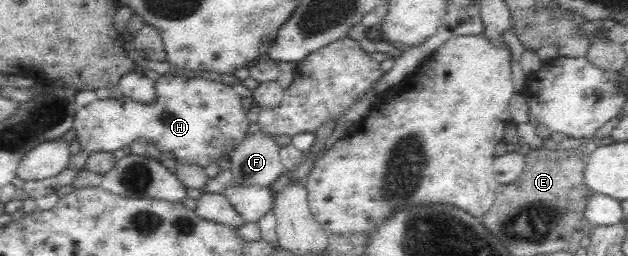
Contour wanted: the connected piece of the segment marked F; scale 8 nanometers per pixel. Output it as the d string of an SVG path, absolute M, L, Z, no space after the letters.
M263 131L248 134L228 157L231 162L231 186L273 188L287 174L281 163L279 145L270 134Z

